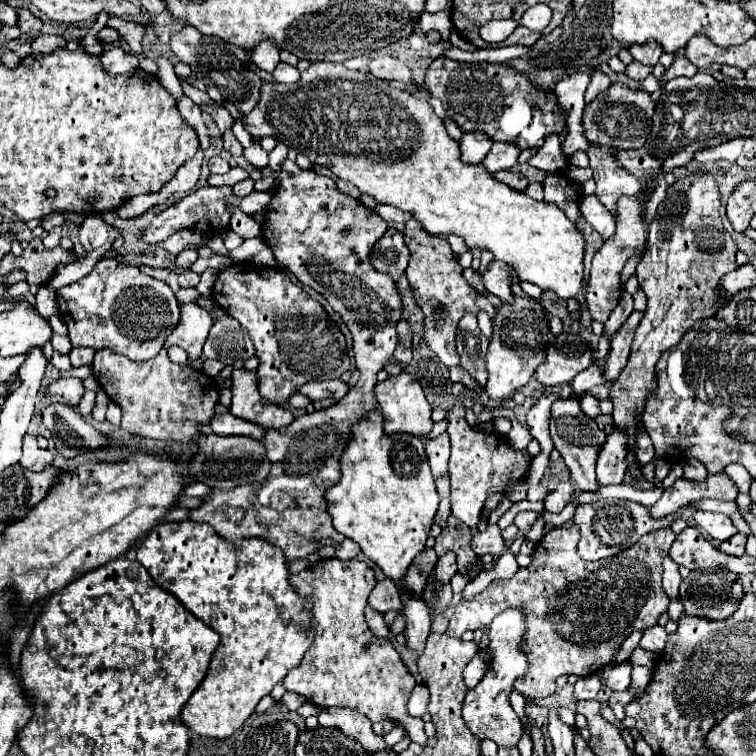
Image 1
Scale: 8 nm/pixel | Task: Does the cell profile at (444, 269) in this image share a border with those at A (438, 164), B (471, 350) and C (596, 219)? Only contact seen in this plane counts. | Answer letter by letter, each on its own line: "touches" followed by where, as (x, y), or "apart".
A: touches (422, 227)
B: touches (455, 335)
C: apart

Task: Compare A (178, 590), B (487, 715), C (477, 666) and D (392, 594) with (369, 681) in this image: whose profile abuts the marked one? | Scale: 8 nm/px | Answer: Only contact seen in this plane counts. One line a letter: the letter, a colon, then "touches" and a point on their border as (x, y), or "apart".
A: touches (312, 624)
B: apart
C: apart
D: touches (369, 593)

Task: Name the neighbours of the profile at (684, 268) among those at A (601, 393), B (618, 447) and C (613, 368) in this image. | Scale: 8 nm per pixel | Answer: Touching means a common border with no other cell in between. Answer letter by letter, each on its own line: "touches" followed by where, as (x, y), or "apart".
A: touches (610, 389)
B: touches (627, 443)
C: touches (630, 347)

